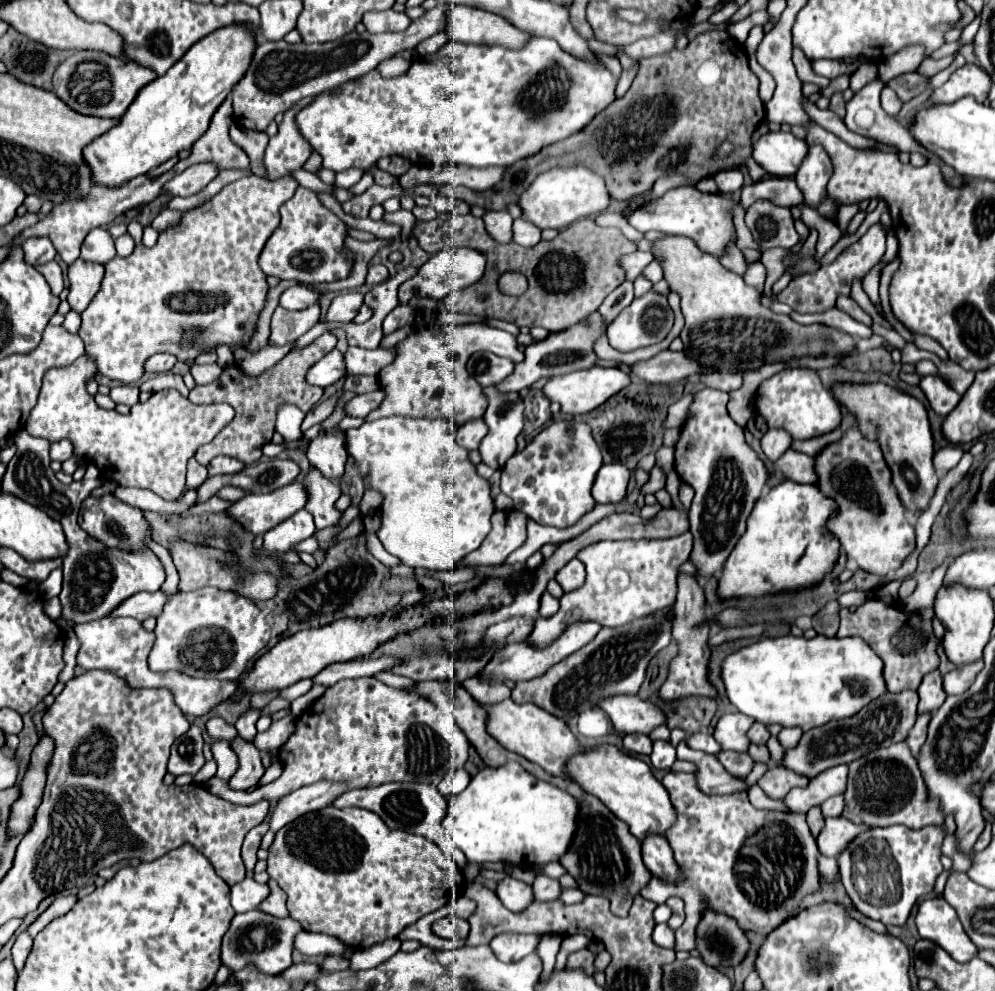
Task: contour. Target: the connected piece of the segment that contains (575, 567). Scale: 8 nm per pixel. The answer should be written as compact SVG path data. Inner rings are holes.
M574 558L556 574L556 580L564 592L570 592L576 590L580 584L584 584L584 576L586 576L584 564L578 558Z

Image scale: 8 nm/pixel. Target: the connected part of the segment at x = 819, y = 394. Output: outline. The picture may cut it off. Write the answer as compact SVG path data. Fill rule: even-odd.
M784 368L772 378L764 380L756 390L754 404L768 428L782 428L794 440L806 440L832 432L840 424L840 408L834 396L822 384L818 372L810 368Z

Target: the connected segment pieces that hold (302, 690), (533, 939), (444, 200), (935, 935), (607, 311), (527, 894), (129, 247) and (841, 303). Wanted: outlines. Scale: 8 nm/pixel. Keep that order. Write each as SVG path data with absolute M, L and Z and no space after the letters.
M306 678L306 680L300 680L300 682L296 682L296 684L292 684L292 686L284 688L284 690L280 690L280 698L284 698L284 700L292 702L294 698L298 698L298 696L306 694L306 692L310 690L310 686L312 686L310 678Z
M504 932L500 936L496 936L490 942L490 948L494 950L494 954L504 960L504 962L514 962L520 960L522 956L530 954L536 950L540 942L540 936L536 934L516 934L516 932Z
M438 196L431 200L431 204L438 213L449 213L452 214L452 210L456 206L457 199L454 197L442 197Z
M942 896L920 902L916 926L922 938L942 946L958 962L968 962L978 952L964 932L956 910Z
M624 281L618 288L611 292L598 308L598 312L610 324L616 316L634 300L634 286L632 282Z
M506 876L504 880L498 882L498 888L496 888L496 894L498 898L502 900L502 904L512 910L512 912L520 912L524 910L532 900L532 888L512 876Z
M126 232L122 234L120 238L116 238L116 250L118 250L118 256L130 256L134 252L134 238Z
M838 296L836 308L838 308L838 310L844 310L846 314L850 314L850 316L852 316L854 320L858 320L858 322L862 322L862 324L866 324L866 326L872 326L872 318L870 318L850 296Z

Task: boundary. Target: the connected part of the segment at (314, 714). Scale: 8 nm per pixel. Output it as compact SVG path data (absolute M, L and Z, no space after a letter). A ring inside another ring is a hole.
M374 678L340 680L296 718L294 734L278 750L284 766L278 780L252 792L238 792L214 776L208 780L208 788L220 798L248 806L258 800L276 804L278 798L320 780L352 784L358 790L388 782L438 784L450 770L468 762L468 750L470 742L460 726L454 720L446 722L430 700L390 688Z

